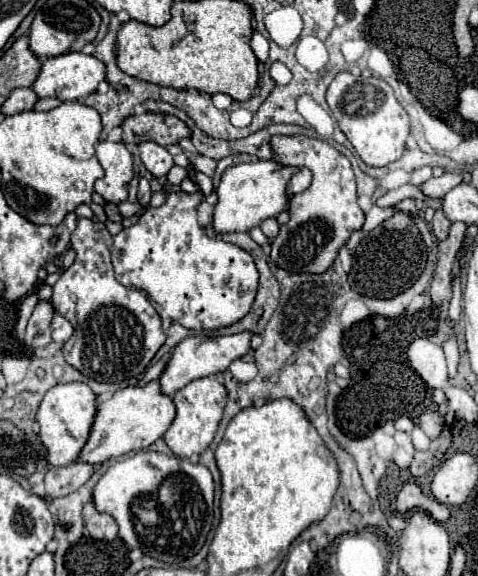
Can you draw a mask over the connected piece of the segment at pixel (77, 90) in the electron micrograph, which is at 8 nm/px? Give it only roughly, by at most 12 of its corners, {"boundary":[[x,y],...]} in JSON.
{"boundary":[[83,52],[53,56],[33,88],[59,100],[93,94],[107,68]]}

